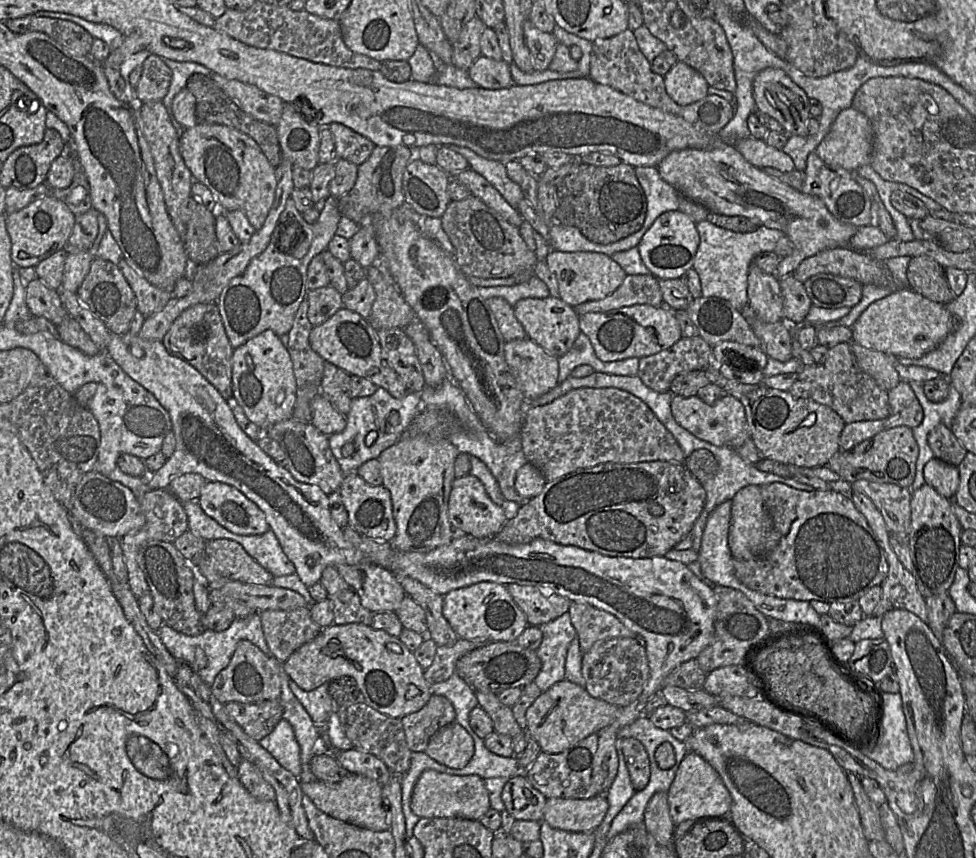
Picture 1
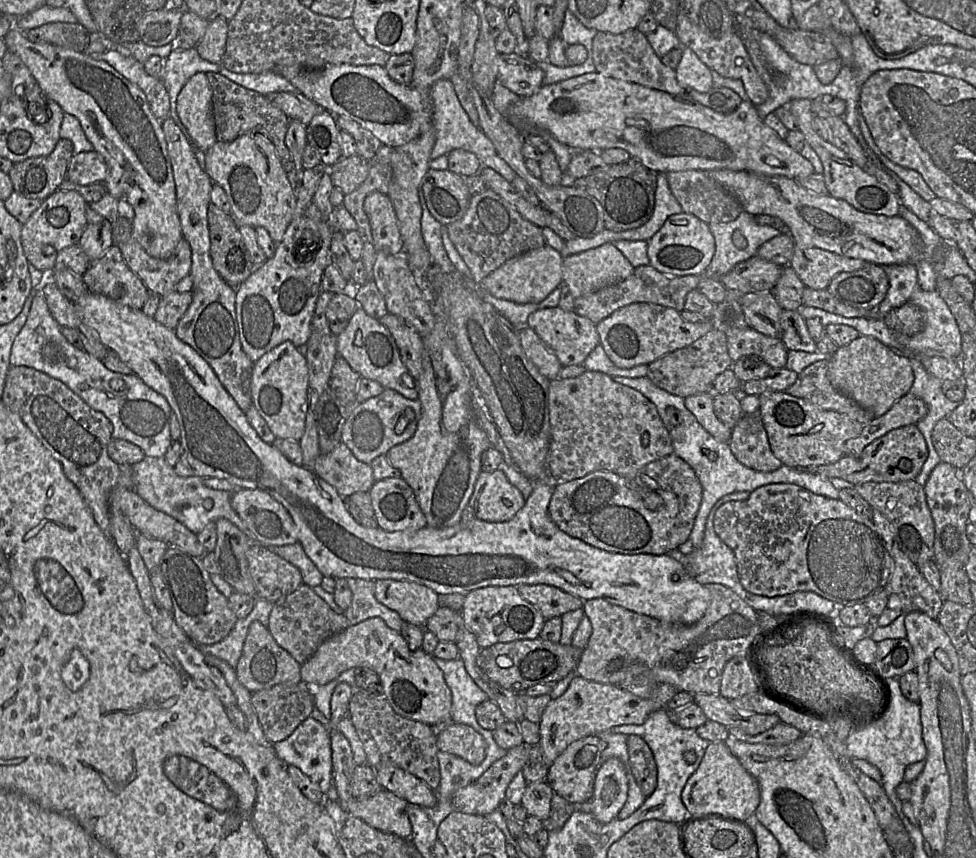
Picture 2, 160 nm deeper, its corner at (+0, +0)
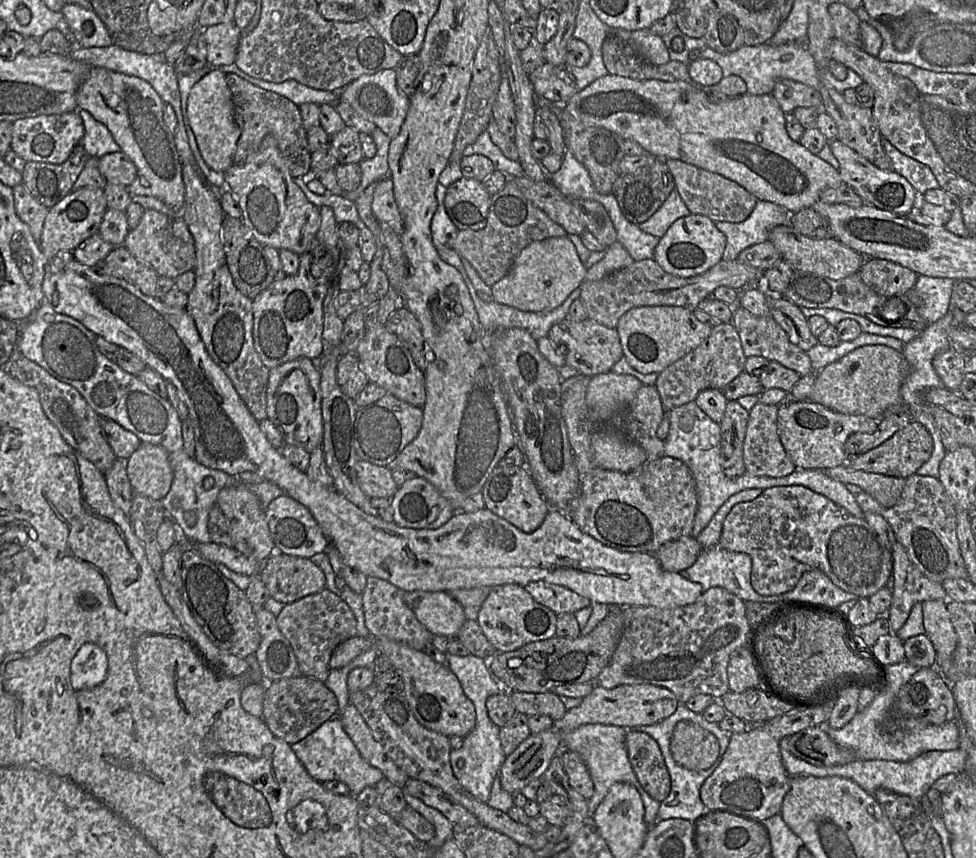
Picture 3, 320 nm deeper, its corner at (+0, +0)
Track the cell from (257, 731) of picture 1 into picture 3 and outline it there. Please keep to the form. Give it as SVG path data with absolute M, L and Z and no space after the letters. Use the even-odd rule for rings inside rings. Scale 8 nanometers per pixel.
M300 674L266 682L262 719L274 736L290 745L299 742L333 717L339 718L338 713L337 697L318 679Z

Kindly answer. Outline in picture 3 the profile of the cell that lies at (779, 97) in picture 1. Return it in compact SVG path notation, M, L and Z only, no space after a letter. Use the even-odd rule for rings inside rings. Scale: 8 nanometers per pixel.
M838 140L828 141L827 144L839 162L838 172L842 184L851 187L863 199L865 205L874 206L897 214L907 214L913 208L916 209L916 204L920 196L903 176L893 169L879 169Z

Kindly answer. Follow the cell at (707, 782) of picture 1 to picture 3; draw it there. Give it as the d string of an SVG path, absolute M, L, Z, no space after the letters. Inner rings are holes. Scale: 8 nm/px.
M749 726L746 731L731 735L720 764L706 778L700 788L700 798L707 809L727 808L765 820L780 813L783 798L790 789L790 778L782 763L780 740L774 738L760 727Z

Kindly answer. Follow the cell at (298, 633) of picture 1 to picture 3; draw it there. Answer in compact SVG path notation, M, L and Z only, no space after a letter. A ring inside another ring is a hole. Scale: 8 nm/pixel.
M324 589L284 605L277 616L277 625L290 642L300 674L324 682L330 672L333 651L343 641L357 635L357 621L349 605L334 592Z

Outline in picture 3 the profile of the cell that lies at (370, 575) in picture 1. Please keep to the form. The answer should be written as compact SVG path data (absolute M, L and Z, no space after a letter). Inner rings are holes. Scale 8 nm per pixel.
M406 591L404 601L433 635L455 638L467 620L461 604L445 591Z

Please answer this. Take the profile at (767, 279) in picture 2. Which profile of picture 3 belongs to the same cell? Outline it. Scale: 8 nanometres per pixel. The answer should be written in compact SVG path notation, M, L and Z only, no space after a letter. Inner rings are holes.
M654 259L634 261L631 265L619 269L599 280L584 280L579 300L582 302L587 317L606 326L616 328L619 319L628 310L641 306L680 306L691 312L698 304L719 286L727 286L737 291L748 288L750 281L762 283L764 271L740 263L738 260L720 260L702 274L692 277L678 277L665 272Z

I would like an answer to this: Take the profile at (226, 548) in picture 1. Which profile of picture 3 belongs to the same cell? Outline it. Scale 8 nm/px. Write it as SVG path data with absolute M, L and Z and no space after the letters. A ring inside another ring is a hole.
M278 551L260 564L258 577L265 584L270 597L283 604L326 588L324 572L310 558Z

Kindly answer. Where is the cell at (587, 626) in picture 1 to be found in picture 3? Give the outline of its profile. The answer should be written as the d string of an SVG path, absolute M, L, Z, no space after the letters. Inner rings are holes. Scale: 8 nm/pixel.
M721 587L703 592L689 605L674 608L653 606L619 606L625 615L625 626L618 645L607 666L601 671L596 685L612 689L619 685L650 684L669 689L679 703L685 704L698 694L711 695L715 701L729 691L727 666L731 653L744 646L750 626L745 602Z

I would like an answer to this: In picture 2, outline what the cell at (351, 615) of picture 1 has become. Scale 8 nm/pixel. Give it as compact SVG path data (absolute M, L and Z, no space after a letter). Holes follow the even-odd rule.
M347 578L352 600L344 611L350 625L355 625L372 617L381 618L388 627L400 632L404 620L400 615L380 603L375 597L375 581L371 579Z

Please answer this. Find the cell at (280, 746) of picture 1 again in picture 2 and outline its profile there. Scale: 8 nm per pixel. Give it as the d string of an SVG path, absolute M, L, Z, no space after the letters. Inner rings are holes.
M313 717L304 720L286 739L273 743L276 756L286 765L294 766L319 785L324 795L328 794L333 783L332 751L329 724L325 725Z

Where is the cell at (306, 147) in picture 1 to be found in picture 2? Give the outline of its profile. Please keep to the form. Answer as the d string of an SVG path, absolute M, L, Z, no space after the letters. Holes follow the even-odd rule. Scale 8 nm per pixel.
M328 111L315 115L306 125L307 144L319 154L320 162L331 167L342 158L340 129Z

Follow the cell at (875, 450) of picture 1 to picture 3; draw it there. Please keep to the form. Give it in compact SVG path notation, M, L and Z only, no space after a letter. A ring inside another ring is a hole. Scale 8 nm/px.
M916 421L896 432L880 446L847 461L847 465L854 470L881 474L897 478L908 478L916 474L925 464L933 452L933 440L928 430Z

